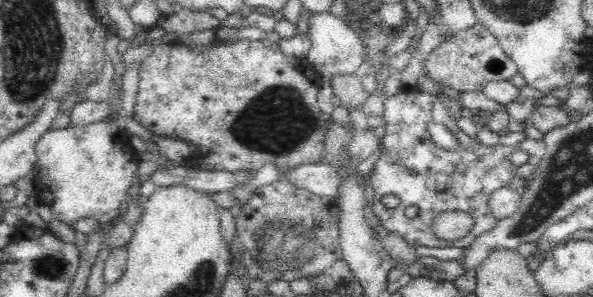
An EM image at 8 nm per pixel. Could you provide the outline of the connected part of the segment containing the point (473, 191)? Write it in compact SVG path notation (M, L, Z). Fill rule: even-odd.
M397 91L389 97L385 96L383 113L381 113L382 119L385 120L384 134L379 140L380 152L378 160L373 165L370 173L371 187L375 190L373 211L378 217L380 224L387 231L401 235L401 238L412 246L467 248L478 235L495 227L495 223L498 221L489 207L490 196L497 189L510 187L509 185L516 178L528 183L546 152L546 145L543 140L527 137L512 146L505 146L499 143L495 145L483 145L477 139L475 140L465 134L455 124L455 118L461 117L461 107L462 105L457 102L457 99L445 96L443 93L430 95L422 91ZM428 122L435 122L447 127L453 133L453 136L457 138L457 147L455 149L443 149L439 147L431 139L428 132ZM519 150L526 152L529 157L525 164L516 166L511 162L511 156ZM387 194L399 197L401 203L397 208L387 209L381 204L381 198ZM413 205L419 209L419 212L416 217L409 218L405 214L405 209ZM448 211L462 211L471 216L472 228L467 232L467 235L453 241L443 241L435 235L432 228L434 219L439 214Z

